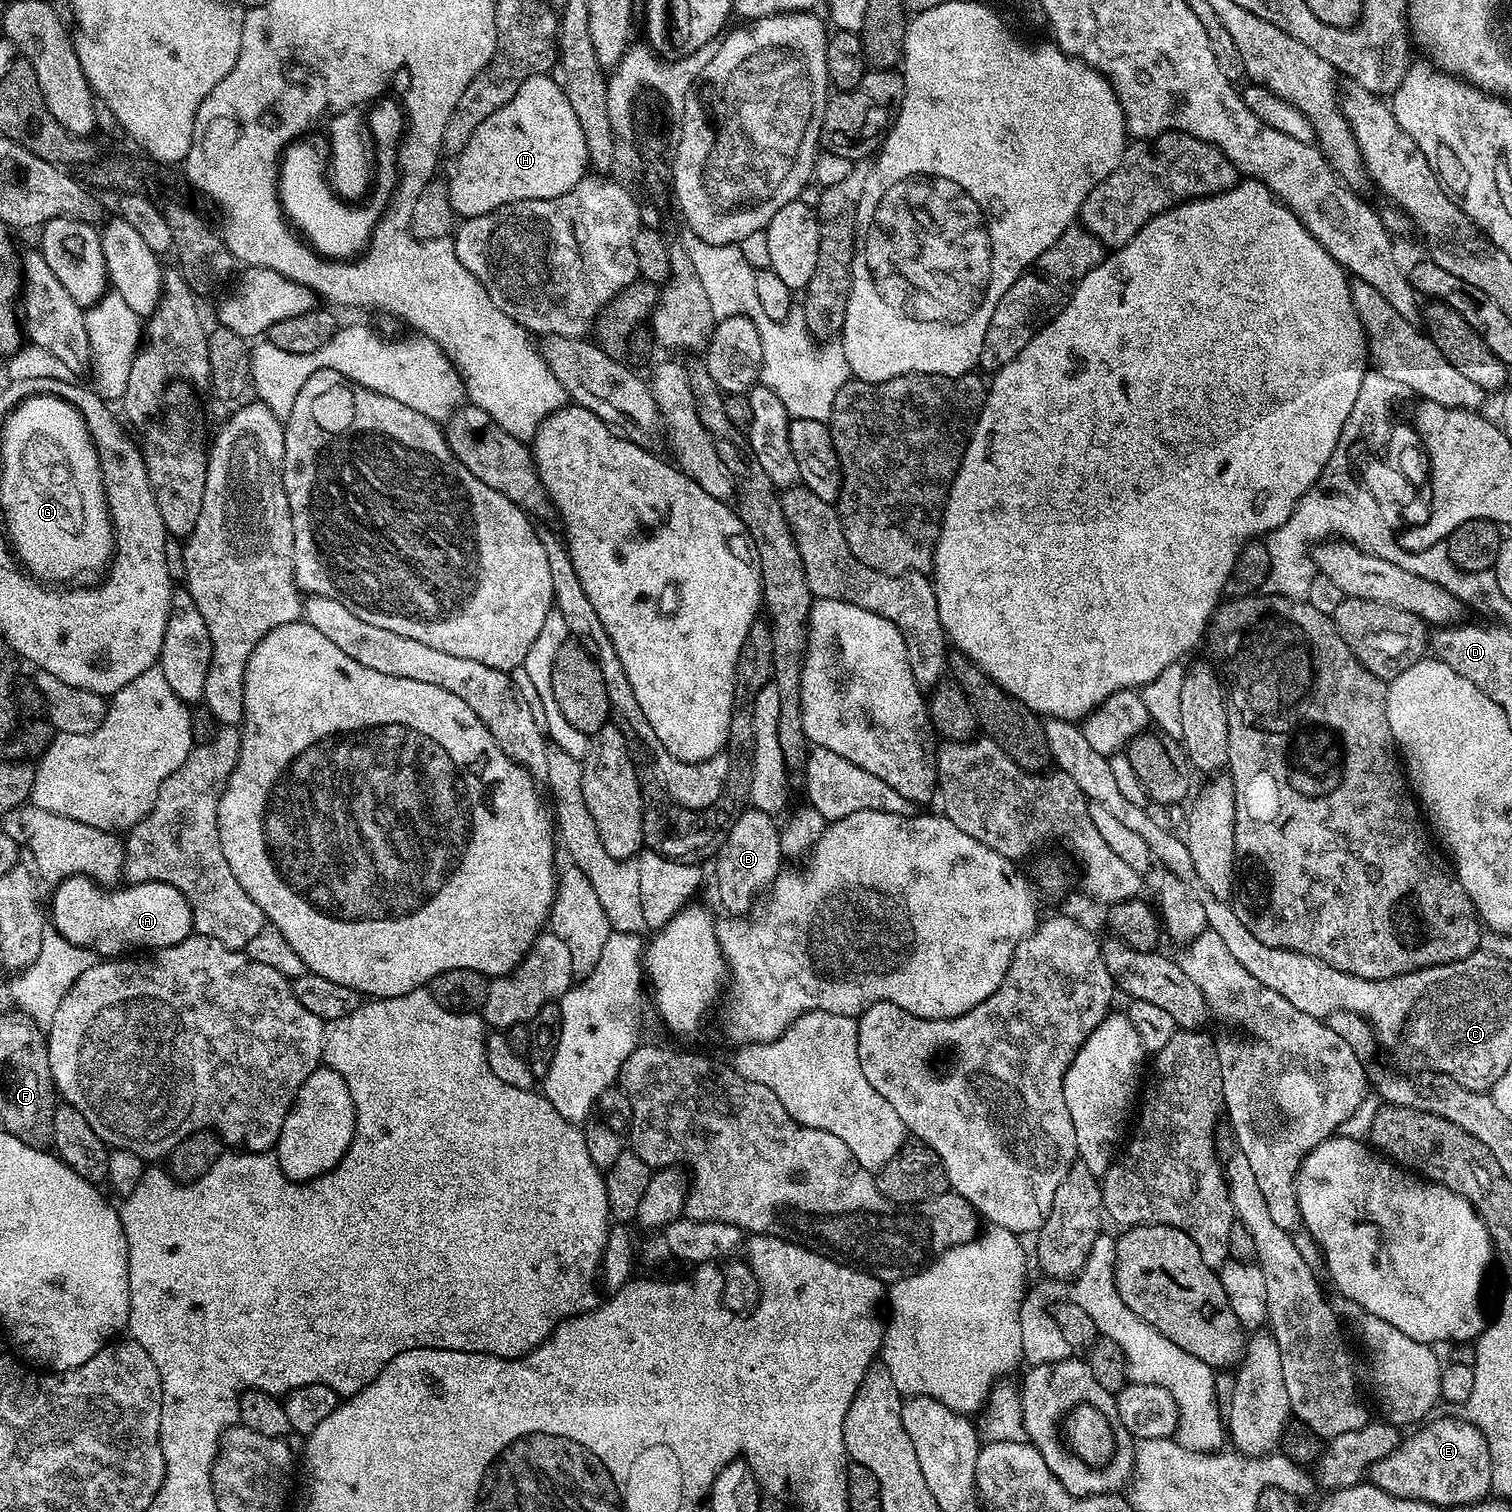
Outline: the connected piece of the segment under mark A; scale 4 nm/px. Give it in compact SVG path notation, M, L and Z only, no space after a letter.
M70 876L55 885L50 904L50 924L57 928L62 938L76 947L86 948L100 958L120 958L132 954L135 948L155 950L174 946L193 935L192 911L188 900L174 886L162 882L128 884L127 886L101 886L91 876Z

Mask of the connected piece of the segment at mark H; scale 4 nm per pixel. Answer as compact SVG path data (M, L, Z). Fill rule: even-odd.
M548 74L526 78L526 82L518 86L518 94L514 94L514 98L510 98L502 110L494 110L494 114L490 114L490 118L486 118L486 122L474 130L470 142L466 142L466 150L455 157L456 169L447 185L450 206L456 211L457 217L490 214L502 206L523 200L558 198L558 194L574 190L574 186L589 171L586 138L582 134L582 126L578 126L578 114L574 114L574 106L570 106L561 81L552 78Z

